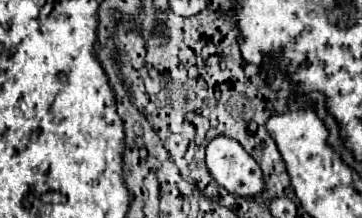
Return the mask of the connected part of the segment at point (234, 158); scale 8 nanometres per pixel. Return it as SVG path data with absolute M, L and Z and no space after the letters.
M224 134L212 138L206 146L206 166L214 180L238 196L254 196L265 188L262 170L240 142Z

